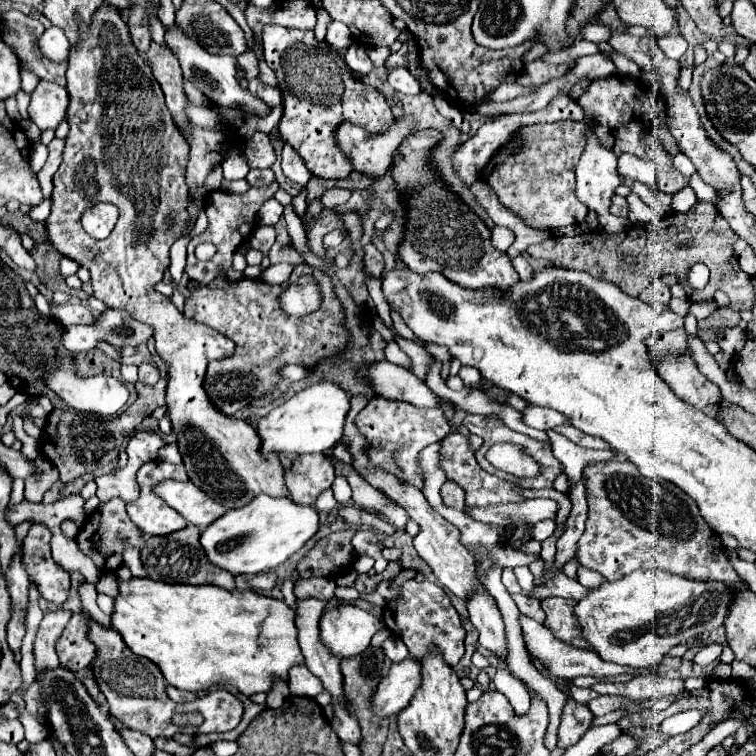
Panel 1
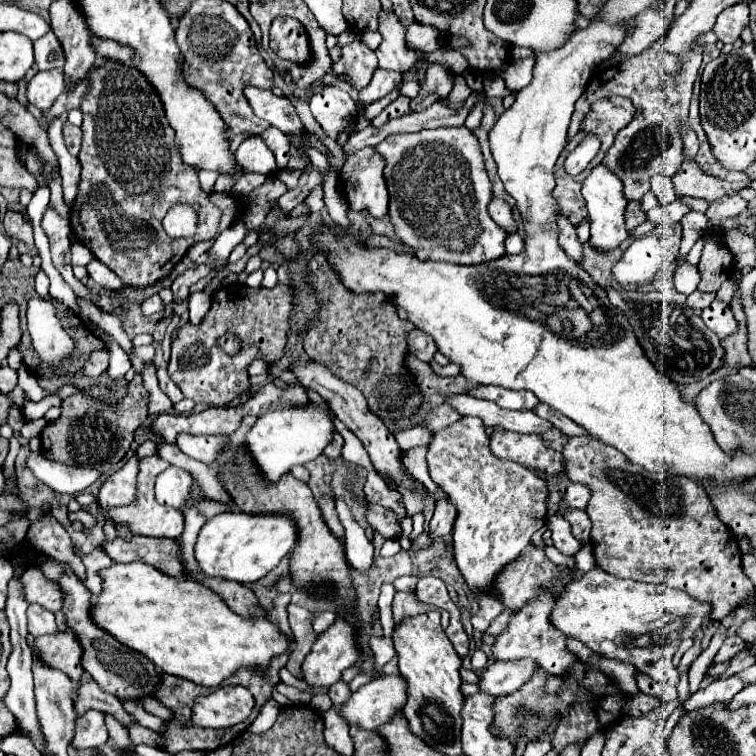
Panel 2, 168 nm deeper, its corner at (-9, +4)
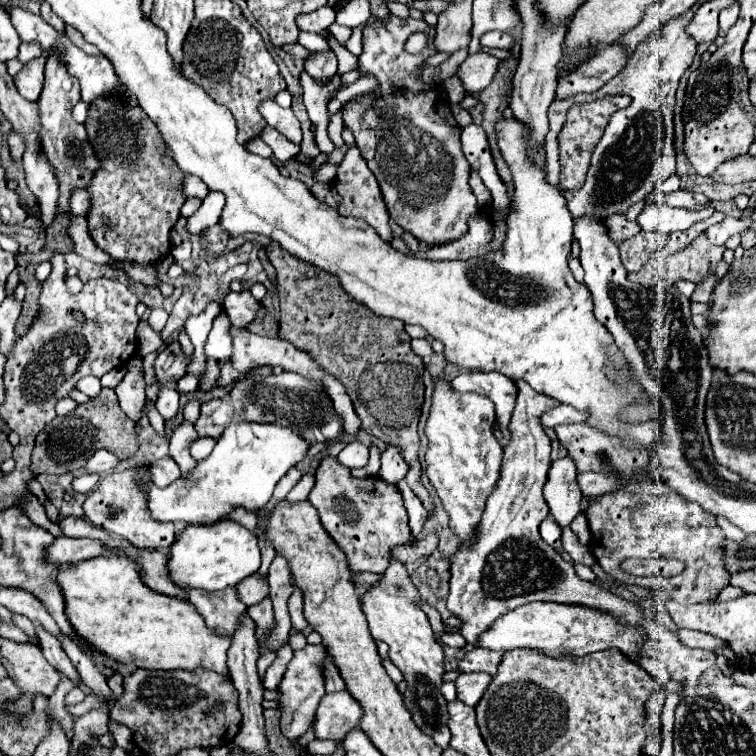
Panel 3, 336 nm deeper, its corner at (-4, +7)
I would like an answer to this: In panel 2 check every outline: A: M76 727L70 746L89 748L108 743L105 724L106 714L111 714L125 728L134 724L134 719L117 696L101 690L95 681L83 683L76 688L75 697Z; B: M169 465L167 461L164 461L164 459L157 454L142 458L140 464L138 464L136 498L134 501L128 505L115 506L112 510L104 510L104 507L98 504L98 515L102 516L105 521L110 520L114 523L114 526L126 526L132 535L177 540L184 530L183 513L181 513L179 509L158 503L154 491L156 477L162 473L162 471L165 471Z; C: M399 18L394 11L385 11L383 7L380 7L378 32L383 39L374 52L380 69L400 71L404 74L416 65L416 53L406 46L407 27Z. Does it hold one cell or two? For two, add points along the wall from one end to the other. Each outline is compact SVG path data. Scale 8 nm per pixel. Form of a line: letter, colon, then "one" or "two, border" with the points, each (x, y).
A: two, border (105, 714), (95, 708), (88, 708), (76, 716)
B: one
C: one

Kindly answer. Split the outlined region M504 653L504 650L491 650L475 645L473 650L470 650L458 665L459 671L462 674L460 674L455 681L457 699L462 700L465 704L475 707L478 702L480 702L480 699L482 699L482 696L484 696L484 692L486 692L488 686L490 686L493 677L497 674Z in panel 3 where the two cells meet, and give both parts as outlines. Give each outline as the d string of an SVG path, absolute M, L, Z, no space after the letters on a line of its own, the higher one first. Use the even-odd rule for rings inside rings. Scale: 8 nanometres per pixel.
M475 645L473 650L470 650L460 661L459 671L461 673L489 672L494 677L504 653L504 650L491 650Z
M489 672L462 673L456 683L457 699L475 707L490 686L493 677Z

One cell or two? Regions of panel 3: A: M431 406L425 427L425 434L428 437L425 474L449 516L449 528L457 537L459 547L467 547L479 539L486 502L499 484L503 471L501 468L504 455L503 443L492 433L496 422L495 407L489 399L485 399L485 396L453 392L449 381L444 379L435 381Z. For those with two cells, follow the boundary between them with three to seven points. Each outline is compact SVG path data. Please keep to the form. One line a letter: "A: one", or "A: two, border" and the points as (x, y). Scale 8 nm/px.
A: one

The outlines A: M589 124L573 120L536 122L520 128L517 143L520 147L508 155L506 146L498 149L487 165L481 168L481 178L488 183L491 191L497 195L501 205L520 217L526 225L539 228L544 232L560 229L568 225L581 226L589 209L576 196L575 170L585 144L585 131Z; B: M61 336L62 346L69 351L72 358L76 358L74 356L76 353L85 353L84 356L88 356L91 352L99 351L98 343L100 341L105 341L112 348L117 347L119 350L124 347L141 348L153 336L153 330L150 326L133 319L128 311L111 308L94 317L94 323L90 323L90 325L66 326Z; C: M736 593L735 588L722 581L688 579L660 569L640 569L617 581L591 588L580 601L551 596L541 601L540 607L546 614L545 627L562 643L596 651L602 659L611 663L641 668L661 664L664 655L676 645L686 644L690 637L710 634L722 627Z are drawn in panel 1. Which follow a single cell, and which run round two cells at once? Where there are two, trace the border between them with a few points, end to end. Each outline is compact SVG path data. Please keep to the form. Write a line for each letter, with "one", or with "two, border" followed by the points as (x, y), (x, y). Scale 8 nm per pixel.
A: one
B: one
C: two, border (578, 601), (572, 612), (576, 616), (582, 638), (592, 649)

